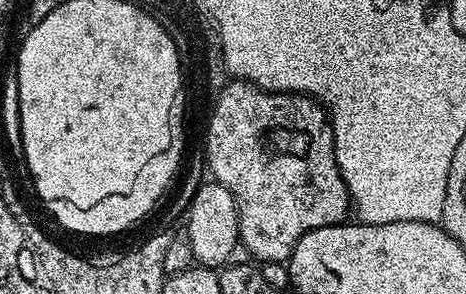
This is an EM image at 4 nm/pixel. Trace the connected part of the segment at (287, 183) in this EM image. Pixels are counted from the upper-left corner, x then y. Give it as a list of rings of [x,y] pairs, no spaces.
[[[241,80],[227,81],[220,93],[213,99],[213,102],[214,111],[211,112],[210,123],[206,126],[206,162],[210,165],[209,177],[213,181],[219,182],[224,188],[228,188],[228,192],[232,192],[238,209],[238,236],[251,259],[262,264],[285,263],[289,259],[290,253],[296,248],[300,236],[304,236],[316,228],[343,225],[349,219],[346,217],[351,217],[350,193],[336,164],[332,128],[327,111],[321,102],[305,94],[275,94],[272,90],[261,90],[258,86],[253,86],[251,82]]]

